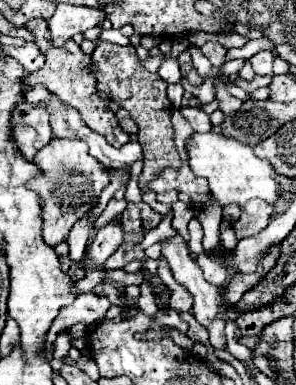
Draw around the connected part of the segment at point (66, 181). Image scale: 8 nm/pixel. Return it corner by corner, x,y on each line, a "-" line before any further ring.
54,138
48,146
44,146
36,154
36,166
40,168
40,176
30,182
30,186
40,192
40,204
42,204
42,220
44,230
42,238
48,246
58,246
64,242
74,228
74,224
88,214
90,202
86,200
98,200
104,186
110,182
110,172
88,154
86,142
80,140
66,140
66,138

